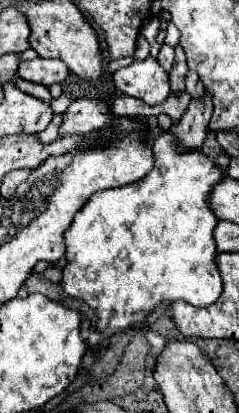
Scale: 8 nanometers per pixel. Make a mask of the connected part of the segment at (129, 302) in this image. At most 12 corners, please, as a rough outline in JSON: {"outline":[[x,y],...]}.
{"outline":[[165,130],[145,178],[99,190],[65,232],[61,286],[97,346],[165,302],[209,306],[209,190]]}

